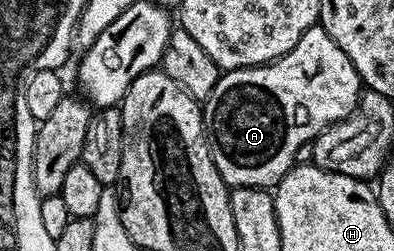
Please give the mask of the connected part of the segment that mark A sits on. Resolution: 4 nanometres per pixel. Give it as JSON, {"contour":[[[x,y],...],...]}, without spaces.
{"contour":[[[320,25],[307,29],[307,33],[303,33],[299,45],[295,45],[295,49],[291,49],[291,53],[279,57],[275,63],[264,63],[261,67],[248,67],[247,69],[235,69],[234,71],[224,72],[224,74],[218,78],[215,89],[211,89],[211,93],[203,101],[205,137],[209,141],[209,152],[215,161],[215,165],[219,169],[219,173],[223,177],[223,181],[230,188],[276,188],[277,183],[287,174],[287,172],[289,172],[290,167],[297,163],[299,145],[312,143],[321,132],[328,129],[333,123],[343,121],[348,115],[352,115],[357,109],[357,102],[361,99],[362,94],[363,84],[359,77],[359,73],[355,69],[355,65],[347,57],[347,53],[343,53],[343,49],[339,49],[339,45],[335,45],[335,41],[331,41],[331,37],[326,35],[324,29],[322,29]]]}

